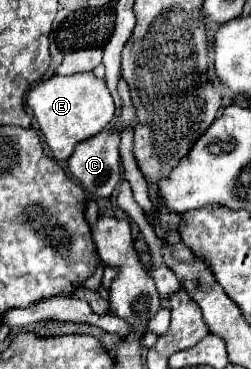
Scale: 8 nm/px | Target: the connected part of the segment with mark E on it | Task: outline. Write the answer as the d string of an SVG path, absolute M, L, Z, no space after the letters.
M90 71L68 75L68 77L50 77L48 81L38 83L28 91L26 105L34 113L40 131L46 139L46 145L50 147L56 161L66 161L72 155L76 143L104 131L116 111L106 81L98 79Z

